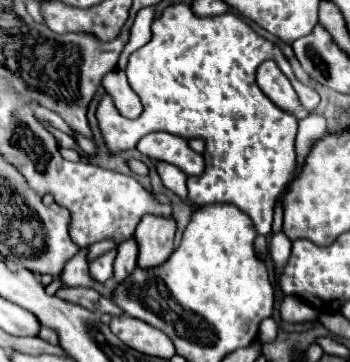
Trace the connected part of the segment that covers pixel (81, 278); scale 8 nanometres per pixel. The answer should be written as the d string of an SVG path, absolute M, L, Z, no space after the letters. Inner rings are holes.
M80 250L70 262L66 262L66 266L58 278L62 280L64 286L90 286L106 298L112 296L112 288L108 284L100 284L90 276L90 270L86 266L86 250Z

